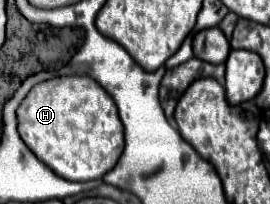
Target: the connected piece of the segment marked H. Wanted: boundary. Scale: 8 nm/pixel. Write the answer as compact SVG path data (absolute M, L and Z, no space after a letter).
M56 76L36 84L18 108L18 128L26 146L58 176L74 182L102 178L110 172L124 150L124 126L112 96L90 76Z

